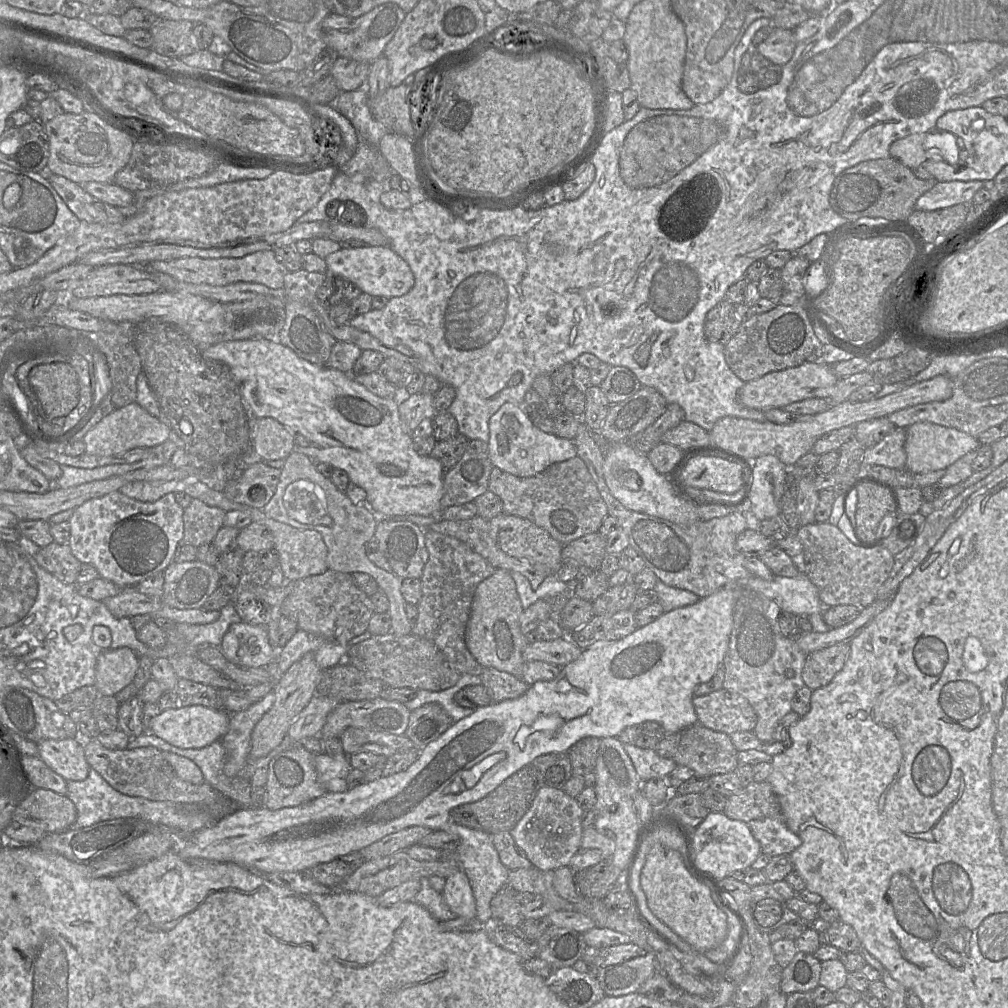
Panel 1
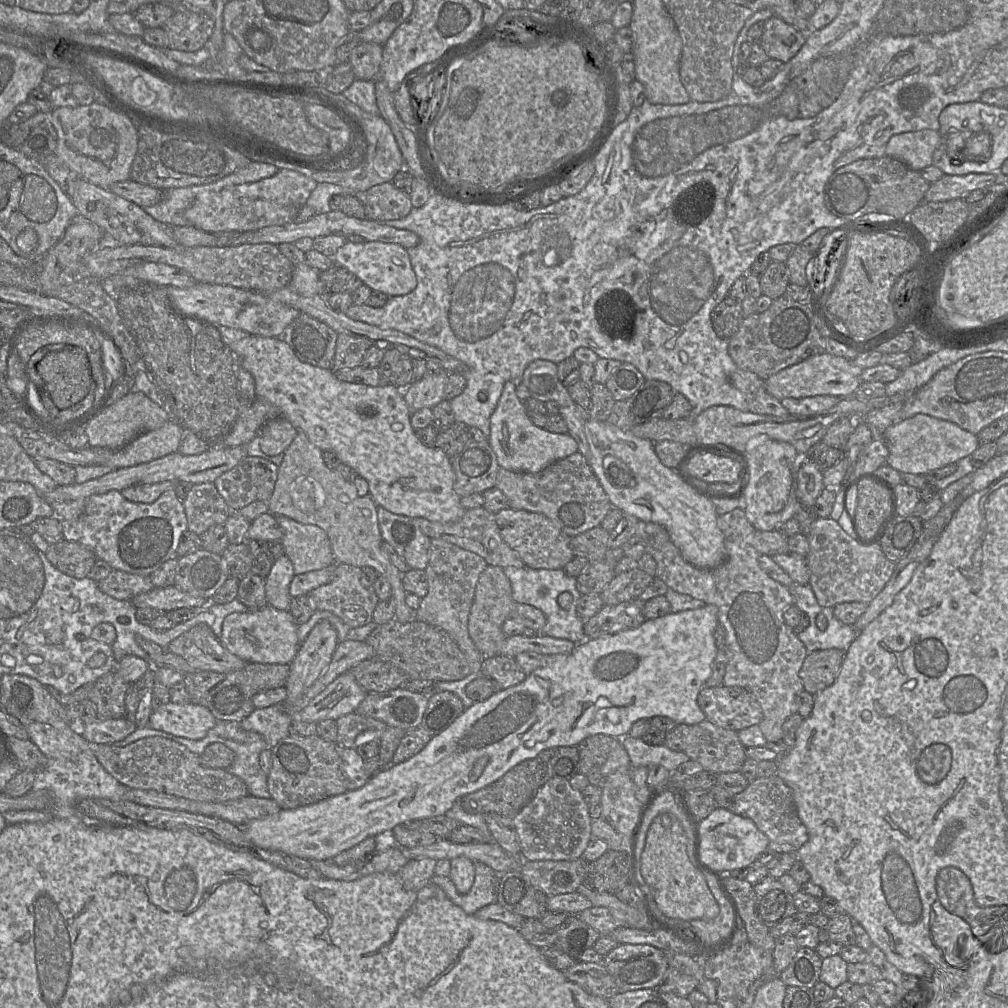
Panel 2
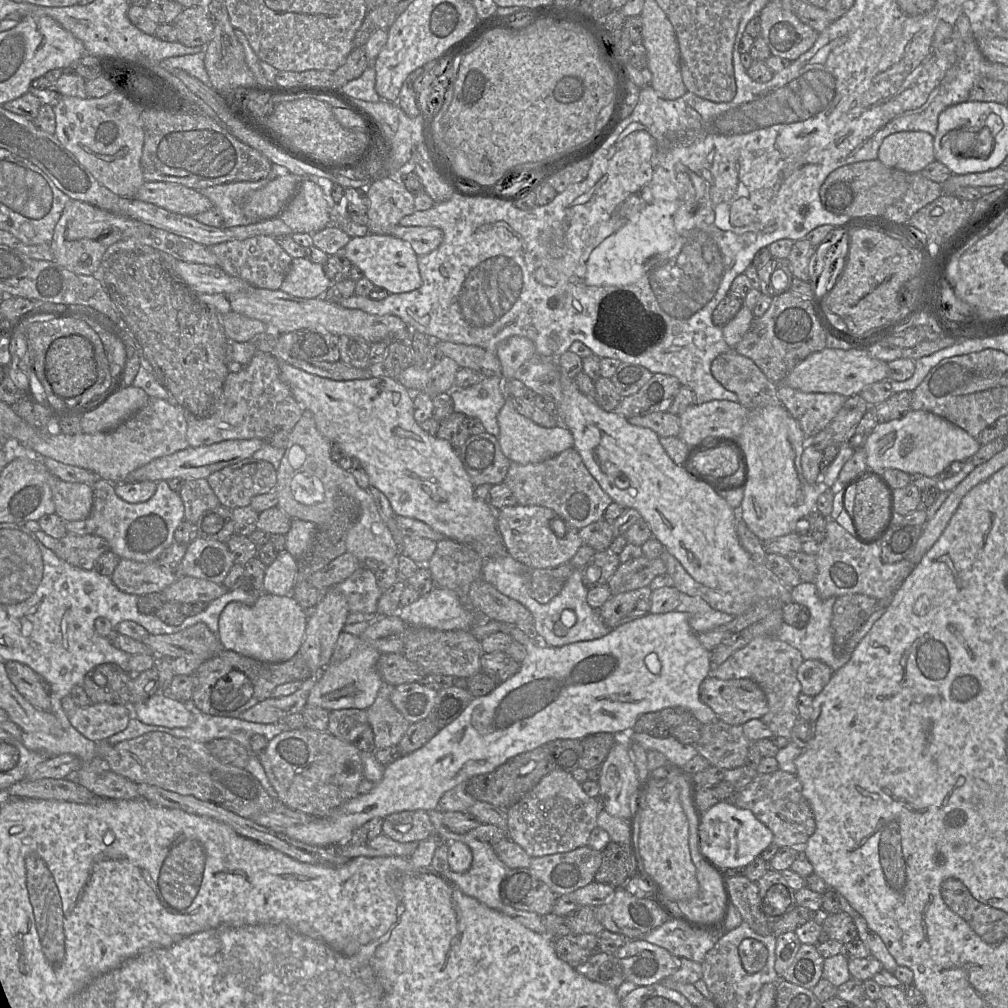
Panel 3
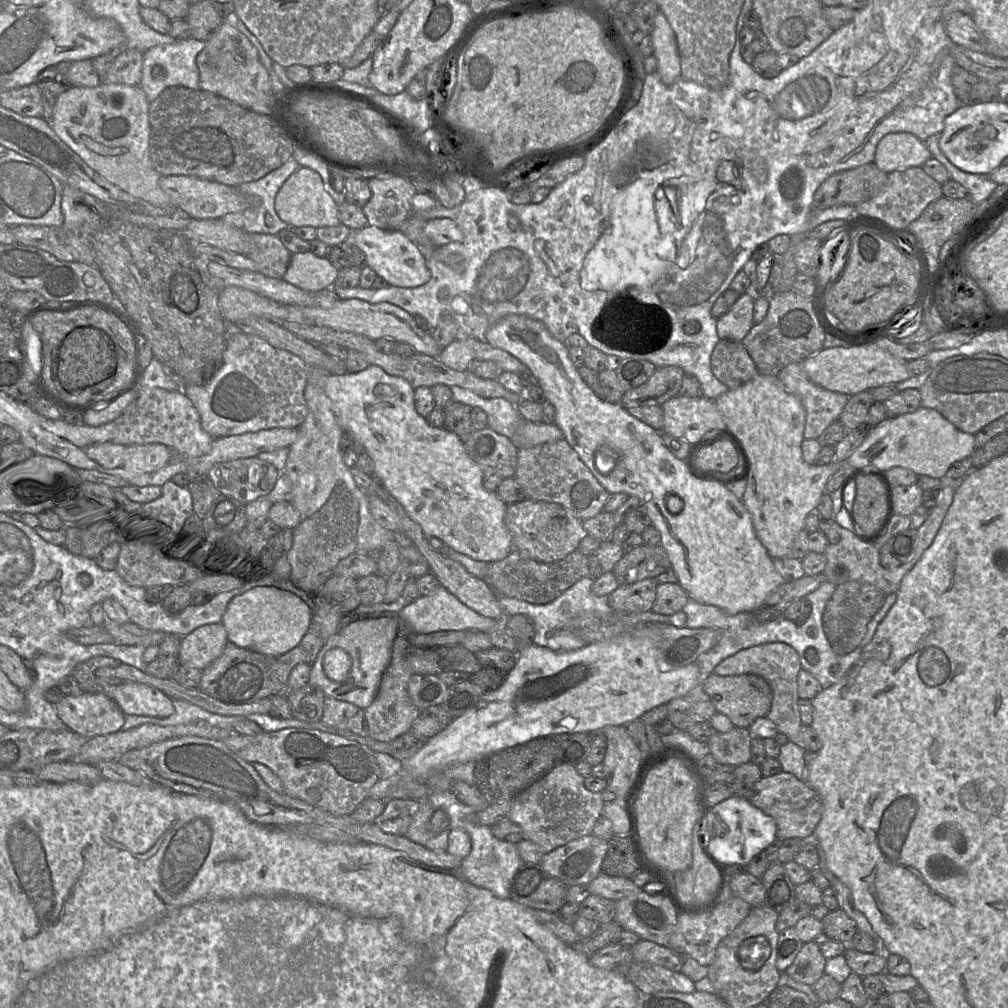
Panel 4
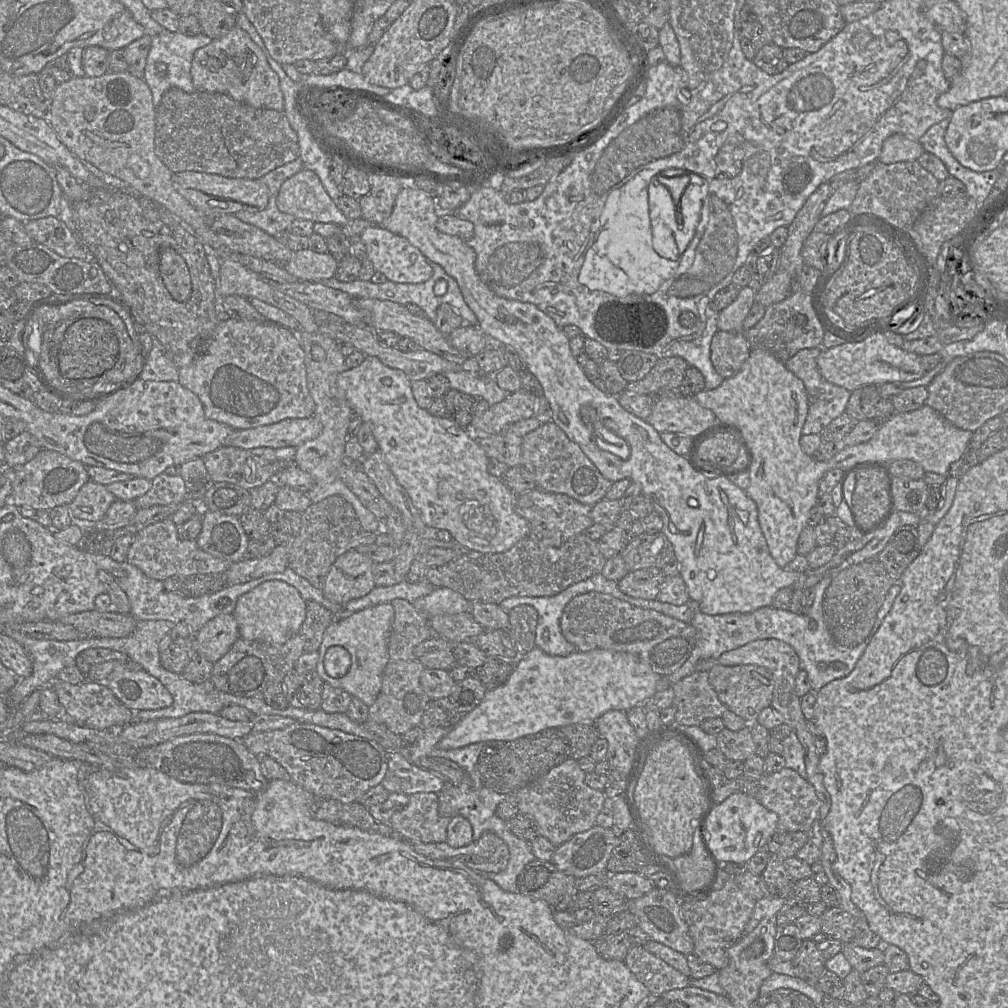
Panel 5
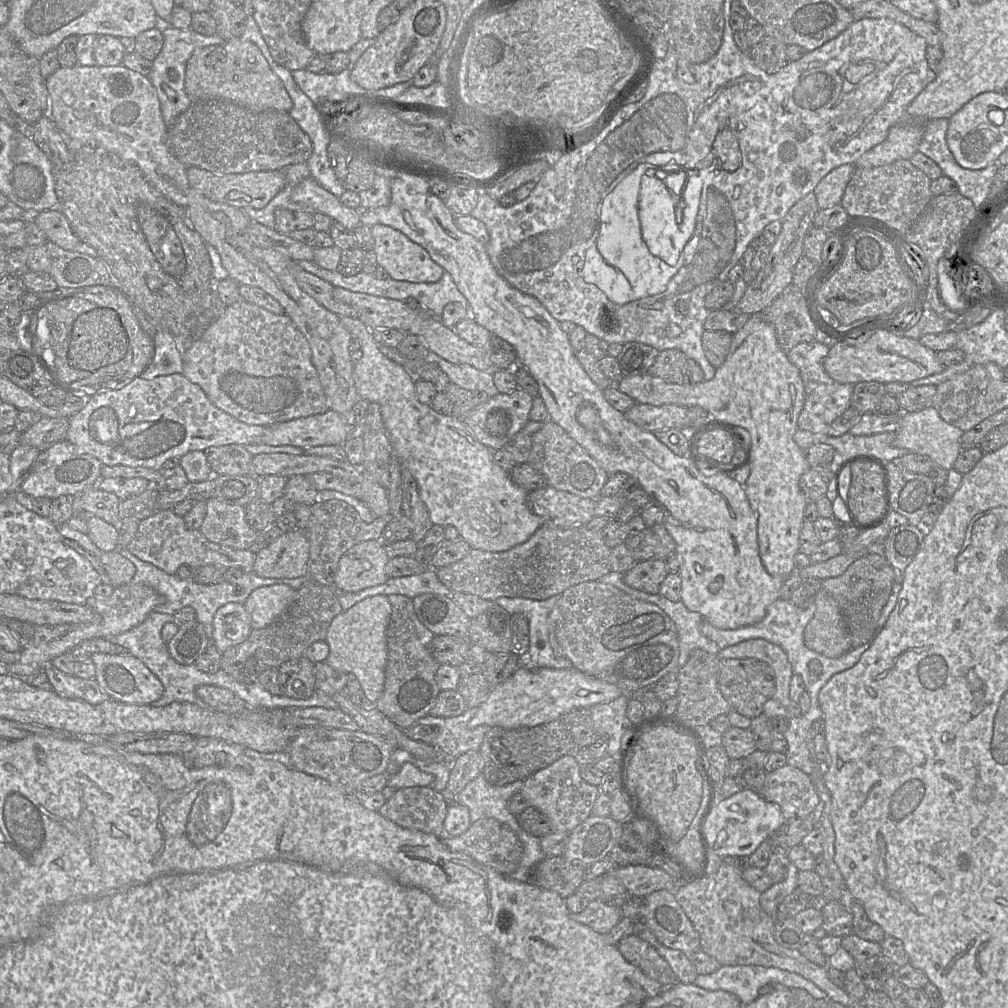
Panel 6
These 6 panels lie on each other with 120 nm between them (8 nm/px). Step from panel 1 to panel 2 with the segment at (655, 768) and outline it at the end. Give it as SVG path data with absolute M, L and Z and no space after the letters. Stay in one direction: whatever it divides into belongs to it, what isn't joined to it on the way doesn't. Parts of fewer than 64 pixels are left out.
M617 736L615 738L627 751L631 769L639 766L660 765L673 773L680 764L690 759L684 751L673 751L666 745L650 745L642 738L631 736Z

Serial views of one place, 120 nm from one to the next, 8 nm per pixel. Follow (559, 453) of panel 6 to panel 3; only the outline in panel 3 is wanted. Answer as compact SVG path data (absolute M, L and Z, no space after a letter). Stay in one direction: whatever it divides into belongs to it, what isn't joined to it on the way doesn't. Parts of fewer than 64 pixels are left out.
M573 447L539 463L520 464L511 462L503 481L513 492L517 504L539 505L550 508L566 518L574 527L581 529L603 518L607 507L613 502L586 468L582 457Z

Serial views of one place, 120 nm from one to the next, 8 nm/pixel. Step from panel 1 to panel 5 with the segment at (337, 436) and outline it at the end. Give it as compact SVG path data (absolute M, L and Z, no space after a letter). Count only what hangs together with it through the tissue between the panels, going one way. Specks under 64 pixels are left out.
M366 356L364 361L359 366L341 372L337 377L337 385L339 390L342 391L346 400L352 407L353 412L359 415L363 422L370 424L374 437L378 443L378 447L382 452L386 463L388 464L392 473L395 475L397 481L410 496L415 508L420 511L422 518L430 531L447 530L452 534L454 541L463 549L474 550L481 553L506 552L517 542L529 536L529 523L515 511L517 496L504 485L502 479L489 474L488 463L490 458L480 447L473 433L470 430L462 428L455 421L448 417L435 417L432 416L428 410L420 408L413 396L412 381L403 371L386 366L374 356Z

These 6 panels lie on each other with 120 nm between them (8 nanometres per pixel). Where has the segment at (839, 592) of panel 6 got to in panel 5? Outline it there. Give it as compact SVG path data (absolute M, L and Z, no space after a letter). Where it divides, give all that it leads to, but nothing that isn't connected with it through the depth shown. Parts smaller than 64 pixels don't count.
M877 558L851 565L832 578L823 597L823 615L838 645L854 648L866 639L891 586L892 580Z

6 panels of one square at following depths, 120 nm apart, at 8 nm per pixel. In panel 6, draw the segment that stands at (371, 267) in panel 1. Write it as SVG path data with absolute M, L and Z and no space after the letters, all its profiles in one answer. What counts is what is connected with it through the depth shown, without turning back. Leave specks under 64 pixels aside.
M375 224L371 226L371 234L374 239L373 251L377 264L391 279L411 283L435 283L442 277L444 269L430 258L423 247L412 242L402 232L387 225Z

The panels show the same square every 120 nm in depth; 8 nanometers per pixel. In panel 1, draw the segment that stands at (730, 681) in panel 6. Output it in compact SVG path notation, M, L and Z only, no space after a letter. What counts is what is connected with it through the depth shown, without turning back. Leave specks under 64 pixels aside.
M725 688L693 699L698 723L728 735L753 731L757 715L750 703L740 694Z

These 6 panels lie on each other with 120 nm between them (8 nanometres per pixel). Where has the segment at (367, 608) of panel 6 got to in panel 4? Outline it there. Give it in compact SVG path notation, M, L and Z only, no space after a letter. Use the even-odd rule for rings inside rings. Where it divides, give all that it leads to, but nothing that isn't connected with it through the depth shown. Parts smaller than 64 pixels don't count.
M384 611L381 614L366 616L361 621L341 628L324 642L318 652L312 665L308 684L320 688L325 697L349 702L365 710L377 695L380 681L391 660L394 640L401 632L401 624L399 613ZM333 648L344 650L351 660L349 675L341 682L330 680L323 670L324 656L328 650Z

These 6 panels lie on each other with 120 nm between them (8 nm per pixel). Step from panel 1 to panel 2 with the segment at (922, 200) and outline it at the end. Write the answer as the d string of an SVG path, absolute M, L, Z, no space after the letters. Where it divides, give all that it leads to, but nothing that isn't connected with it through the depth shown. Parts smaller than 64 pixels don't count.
M997 173L944 174L939 180L930 184L923 202L965 199L972 191L991 186L995 181L997 181Z

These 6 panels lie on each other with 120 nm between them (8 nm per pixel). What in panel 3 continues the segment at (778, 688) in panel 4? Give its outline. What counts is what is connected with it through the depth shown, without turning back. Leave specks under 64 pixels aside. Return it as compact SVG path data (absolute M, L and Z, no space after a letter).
M781 609L773 611L764 619L756 622L754 638L746 646L735 651L714 671L711 671L710 676L722 680L748 678L756 682L764 691L768 702L768 712L761 720L775 736L790 739L792 729L800 719L798 697L802 688L797 678L797 671L804 659L797 648L776 638L776 631L783 622Z

